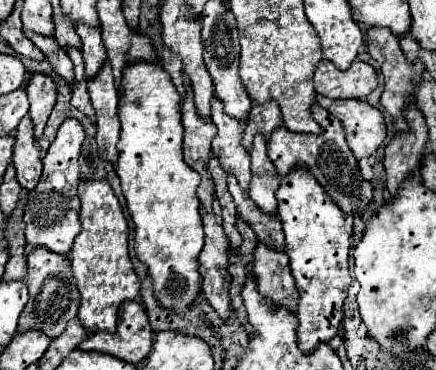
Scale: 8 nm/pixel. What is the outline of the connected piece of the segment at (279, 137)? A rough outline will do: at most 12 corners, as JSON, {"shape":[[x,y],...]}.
{"shape":[[318,102],[320,134],[286,126],[268,138],[280,176],[308,168],[346,214],[362,214],[372,184],[360,178],[338,118]]}

